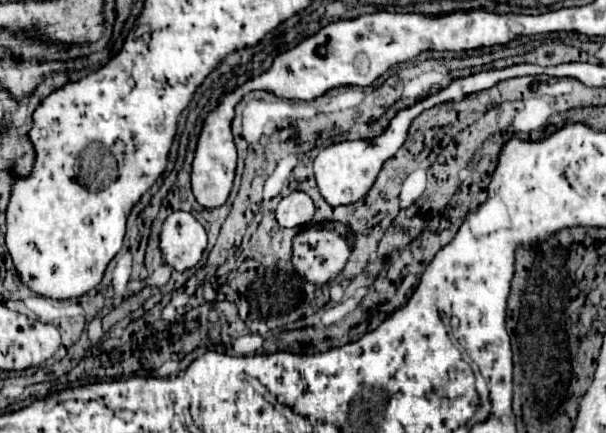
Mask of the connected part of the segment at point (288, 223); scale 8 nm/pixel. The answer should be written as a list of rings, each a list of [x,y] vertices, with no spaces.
[[[294,191],[284,197],[276,209],[276,219],[282,227],[300,227],[314,217],[314,203],[304,191]]]

